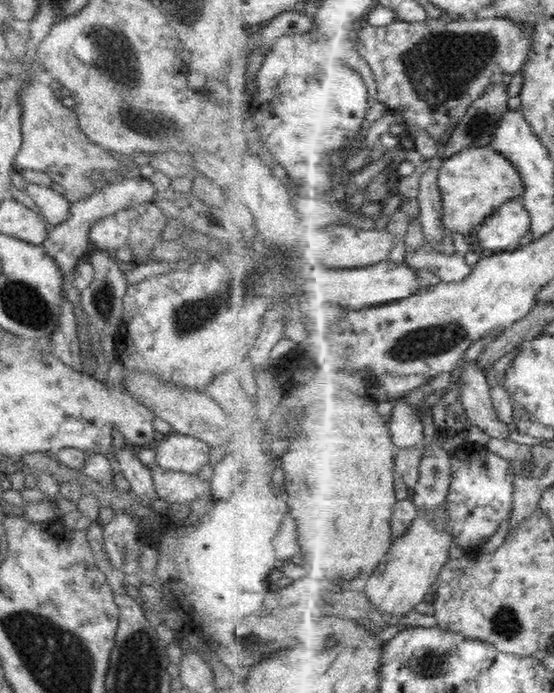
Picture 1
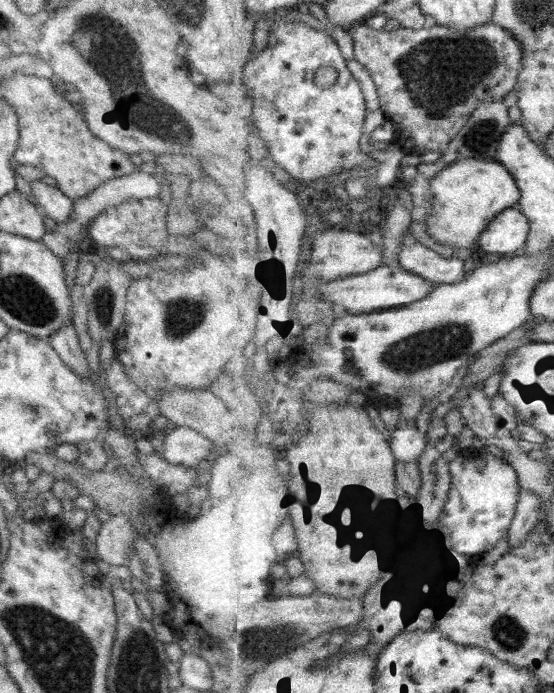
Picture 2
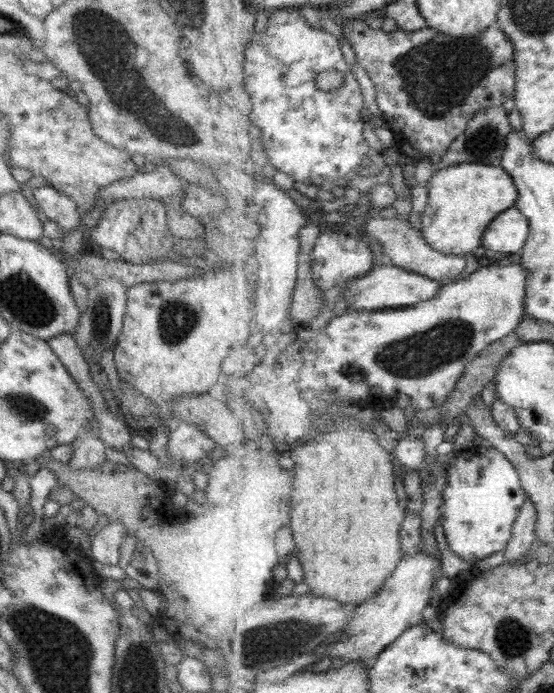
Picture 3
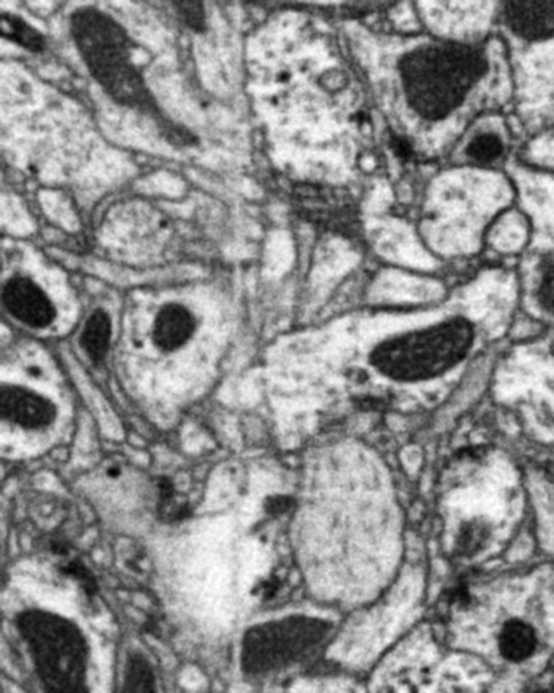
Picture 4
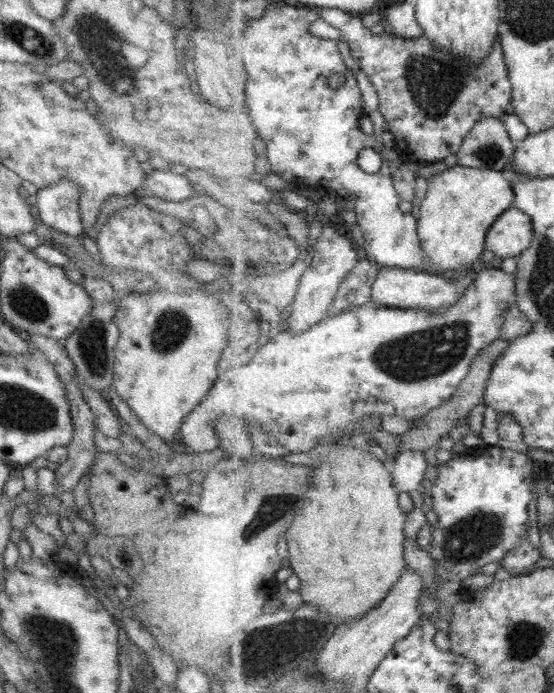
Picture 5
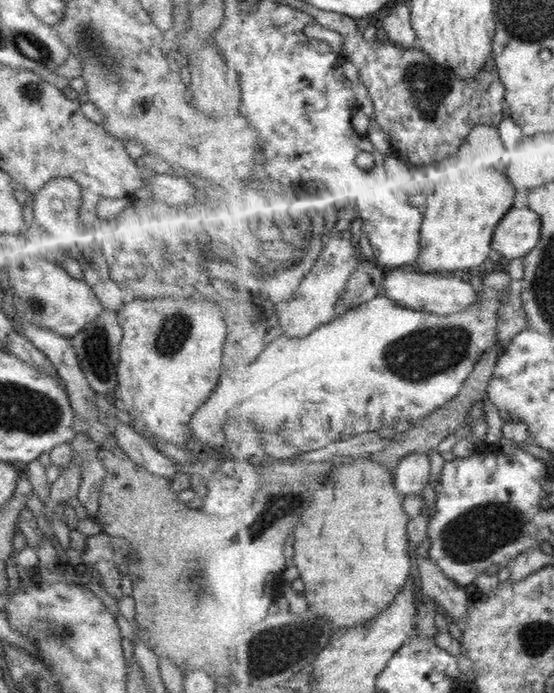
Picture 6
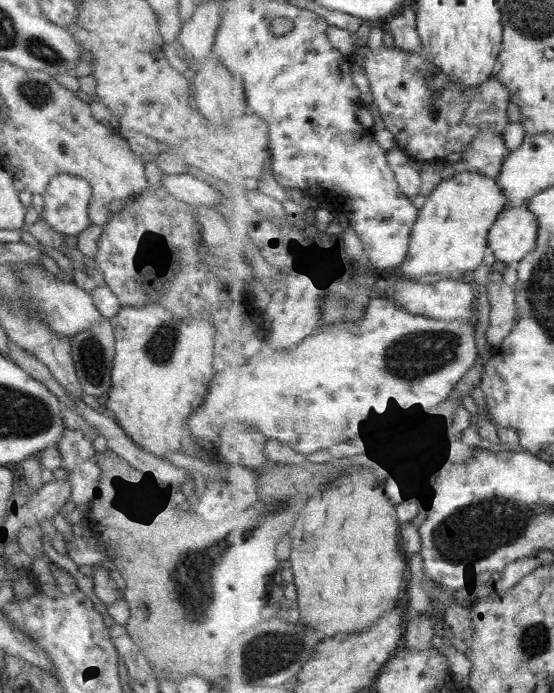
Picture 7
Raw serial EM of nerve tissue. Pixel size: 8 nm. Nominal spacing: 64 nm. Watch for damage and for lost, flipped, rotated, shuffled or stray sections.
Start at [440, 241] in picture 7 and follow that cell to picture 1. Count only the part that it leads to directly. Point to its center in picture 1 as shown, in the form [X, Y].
[474, 183]

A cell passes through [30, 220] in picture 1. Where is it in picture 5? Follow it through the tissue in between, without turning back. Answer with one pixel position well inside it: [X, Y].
[9, 215]

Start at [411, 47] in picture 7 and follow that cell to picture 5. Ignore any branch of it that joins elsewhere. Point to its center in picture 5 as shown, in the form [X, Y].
[403, 17]

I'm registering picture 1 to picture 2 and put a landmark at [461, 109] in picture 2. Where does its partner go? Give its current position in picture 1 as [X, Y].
[461, 103]

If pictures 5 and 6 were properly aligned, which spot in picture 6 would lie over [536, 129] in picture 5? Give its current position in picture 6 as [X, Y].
[531, 132]

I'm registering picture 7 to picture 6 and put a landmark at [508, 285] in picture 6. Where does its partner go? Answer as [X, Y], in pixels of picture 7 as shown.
[502, 286]

